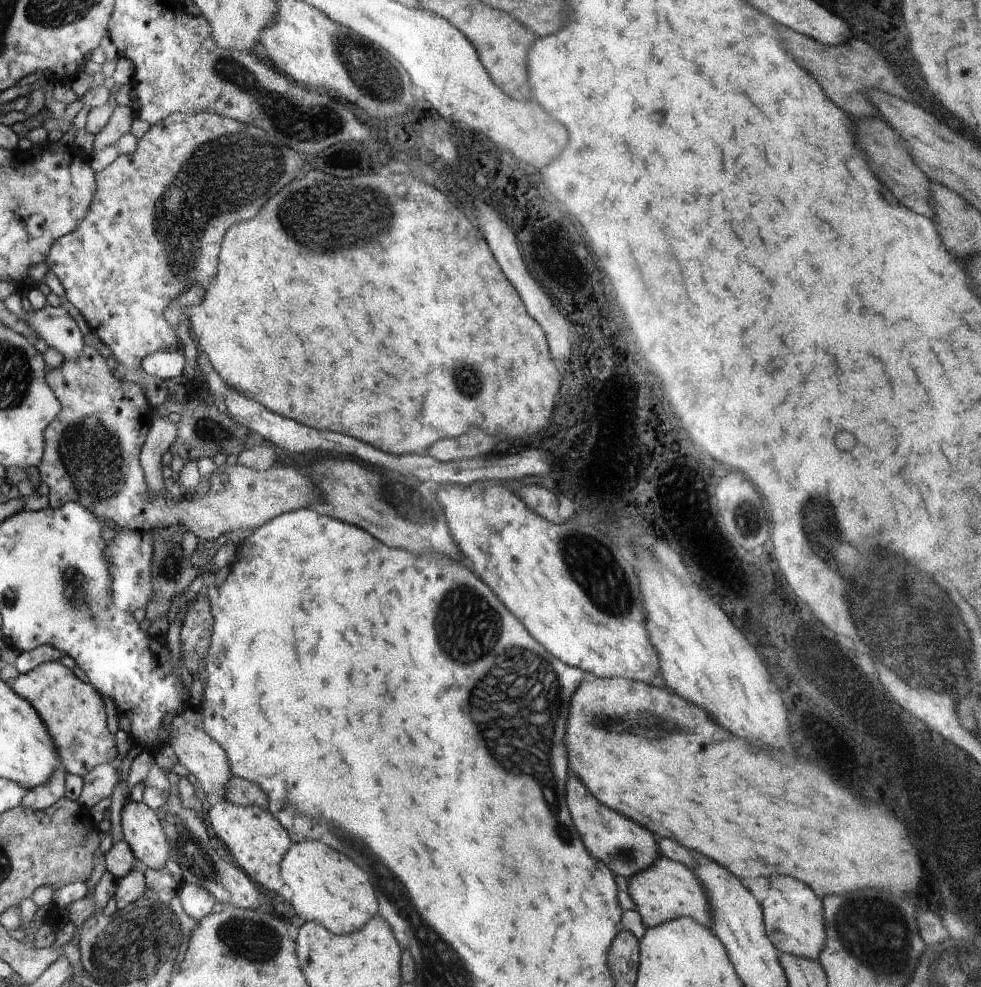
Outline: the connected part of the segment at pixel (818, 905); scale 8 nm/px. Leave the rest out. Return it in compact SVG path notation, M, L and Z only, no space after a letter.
M772 876L770 890L764 901L760 902L763 912L763 923L767 937L778 952L790 953L807 959L818 959L826 942L822 902L814 896L814 892L788 876Z

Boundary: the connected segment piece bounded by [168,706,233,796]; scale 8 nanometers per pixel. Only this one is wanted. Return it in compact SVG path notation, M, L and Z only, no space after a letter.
M186 707L169 719L168 725L171 746L179 763L191 772L191 778L207 794L224 796L227 782L233 777L229 760L224 749L204 730L203 716L199 708Z

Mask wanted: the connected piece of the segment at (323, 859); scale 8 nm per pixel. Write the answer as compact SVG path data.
M322 842L291 843L281 862L282 880L292 889L289 903L304 920L314 920L337 935L358 932L378 914L376 894L368 876L346 856Z

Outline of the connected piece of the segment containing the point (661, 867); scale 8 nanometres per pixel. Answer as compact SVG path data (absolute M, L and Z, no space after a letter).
M660 855L644 872L628 880L627 893L634 901L635 910L640 913L645 927L658 926L680 916L692 917L702 926L711 928L711 909L705 893L692 870L684 864Z

